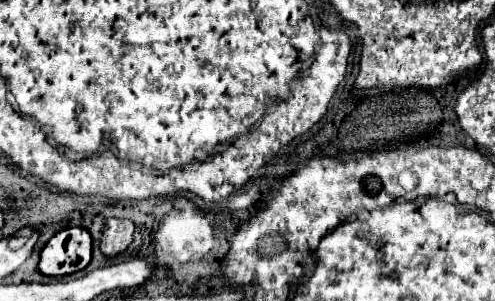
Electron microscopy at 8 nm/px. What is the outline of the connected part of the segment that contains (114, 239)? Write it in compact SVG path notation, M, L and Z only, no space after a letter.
M118 217L106 219L104 229L102 229L100 251L106 257L114 257L114 255L122 253L132 243L132 233L134 233L134 223L132 221L118 219Z

